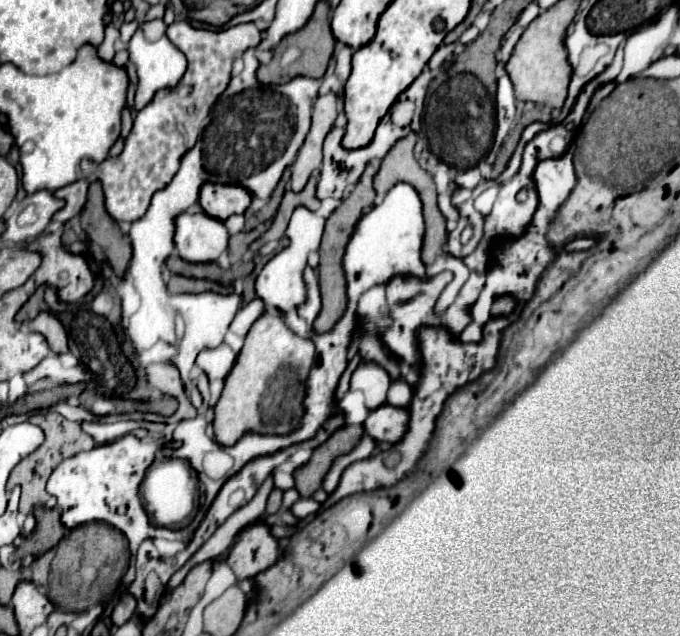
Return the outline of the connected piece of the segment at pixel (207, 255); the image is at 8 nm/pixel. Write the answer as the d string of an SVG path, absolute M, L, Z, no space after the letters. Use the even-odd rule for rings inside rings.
M180 213L174 219L174 247L184 261L210 263L228 247L228 229L204 213Z

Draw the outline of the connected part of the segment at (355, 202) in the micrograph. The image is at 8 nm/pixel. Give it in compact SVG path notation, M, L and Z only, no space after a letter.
M372 159L372 163L368 163L368 167L364 169L364 175L360 177L360 183L356 183L354 191L346 199L342 199L340 207L326 219L326 227L324 227L324 235L322 235L322 243L320 243L320 265L318 265L322 309L320 309L320 315L314 321L316 333L326 333L328 329L332 329L332 325L342 317L342 313L346 309L346 277L344 277L344 271L342 271L342 257L344 257L346 243L348 243L356 223L374 205L376 193L374 193L374 187L372 187L372 179L374 179L378 167L380 167L380 159Z

